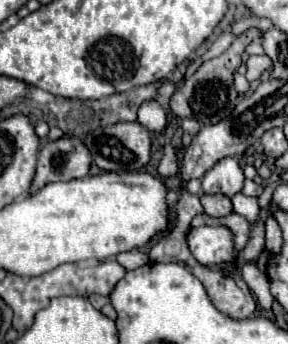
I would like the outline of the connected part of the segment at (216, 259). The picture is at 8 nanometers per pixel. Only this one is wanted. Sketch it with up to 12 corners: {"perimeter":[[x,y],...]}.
{"perimeter":[[200,226],[188,246],[200,264],[232,270],[236,250],[226,226]]}

